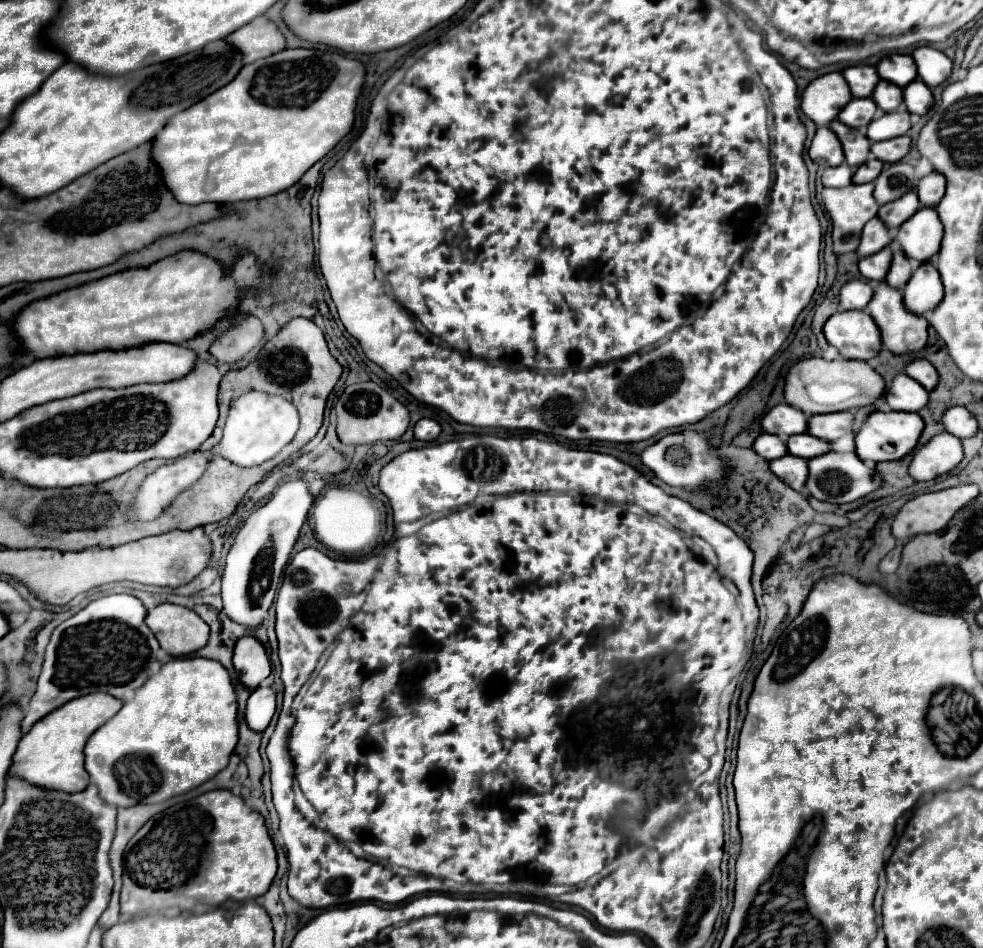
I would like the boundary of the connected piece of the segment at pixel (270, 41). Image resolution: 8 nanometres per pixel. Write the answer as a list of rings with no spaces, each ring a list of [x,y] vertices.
[[[257,16],[249,24],[241,26],[237,32],[227,36],[229,44],[233,44],[245,56],[245,64],[251,64],[259,58],[271,56],[285,48],[285,38],[279,28],[267,20],[265,16]]]

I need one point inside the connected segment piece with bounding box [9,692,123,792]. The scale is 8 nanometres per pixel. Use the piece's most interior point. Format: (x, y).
(51, 755)

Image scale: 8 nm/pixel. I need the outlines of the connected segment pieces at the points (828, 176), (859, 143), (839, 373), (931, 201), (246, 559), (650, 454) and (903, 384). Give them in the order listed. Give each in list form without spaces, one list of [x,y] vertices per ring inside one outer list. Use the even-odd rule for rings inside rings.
[[[843,162],[841,166],[827,168],[821,180],[823,180],[823,186],[829,186],[829,188],[845,188],[847,184],[851,184],[851,176],[853,176],[853,168],[849,168]]]
[[[833,120],[829,124],[829,128],[837,134],[837,138],[841,140],[843,144],[843,152],[845,152],[845,162],[853,168],[865,164],[865,160],[869,158],[869,148],[871,148],[871,142],[865,134],[861,134],[859,130],[853,130],[853,128],[847,128],[845,124],[841,124],[839,120]]]
[[[807,358],[807,360],[799,360],[797,364],[793,364],[789,368],[787,376],[785,376],[785,402],[789,406],[793,406],[793,408],[799,408],[807,416],[811,416],[811,414],[825,414],[825,412],[841,412],[841,410],[849,410],[849,408],[873,404],[875,398],[883,394],[883,390],[885,390],[883,378],[867,362],[857,362],[857,360],[837,358],[833,362],[827,362],[823,358]],[[817,382],[819,384],[853,384],[853,386],[859,386],[859,388],[867,390],[869,394],[853,396],[853,398],[847,398],[843,402],[837,402],[837,404],[819,404],[811,396],[811,386],[817,384]]]
[[[929,172],[927,176],[919,180],[917,192],[919,192],[919,200],[923,206],[939,204],[939,200],[945,194],[945,176],[941,176],[939,172]]]
[[[289,480],[275,490],[267,504],[257,508],[245,520],[227,554],[223,570],[223,612],[231,620],[243,624],[245,628],[259,626],[265,620],[267,610],[279,588],[283,568],[289,562],[299,530],[305,524],[307,512],[313,502],[315,496],[311,494],[309,484],[305,480]]]
[[[677,432],[667,434],[655,446],[649,446],[641,454],[643,464],[655,472],[669,486],[685,486],[695,488],[705,482],[717,482],[725,476],[725,464],[715,456],[715,452],[707,444],[707,436],[697,432]]]
[[[897,374],[885,392],[885,400],[891,410],[919,412],[927,404],[929,392],[907,374]]]

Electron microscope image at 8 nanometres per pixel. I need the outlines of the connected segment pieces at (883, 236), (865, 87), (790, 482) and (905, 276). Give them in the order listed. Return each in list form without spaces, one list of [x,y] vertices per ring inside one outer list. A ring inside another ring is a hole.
[[[875,216],[875,218],[869,220],[869,222],[865,224],[865,228],[863,228],[857,256],[871,256],[871,254],[883,250],[885,246],[889,246],[891,242],[893,242],[891,230],[885,228],[885,224]]]
[[[857,64],[857,66],[847,66],[843,72],[843,78],[847,80],[851,94],[855,98],[869,98],[873,88],[877,86],[879,74],[873,66],[869,64]]]
[[[787,454],[787,456],[781,456],[777,460],[771,460],[769,468],[789,488],[805,494],[805,478],[807,478],[809,470],[807,470],[807,462],[803,458]]]
[[[897,250],[897,252],[893,254],[891,268],[889,268],[887,276],[885,276],[887,284],[893,286],[893,288],[903,288],[903,286],[909,282],[911,274],[913,274],[913,268],[915,268],[915,264],[905,256],[905,252]]]

